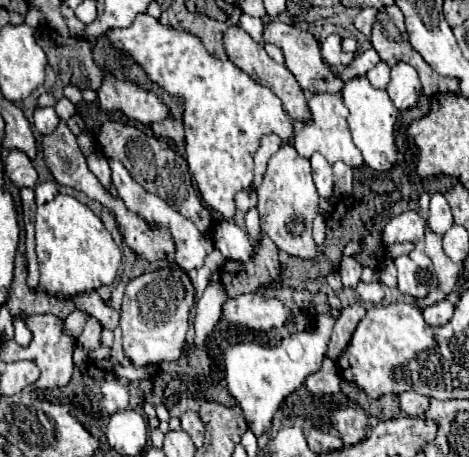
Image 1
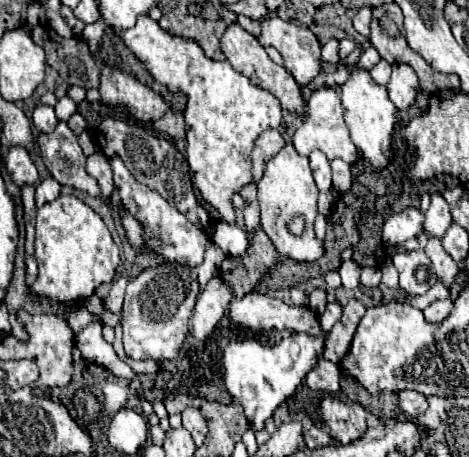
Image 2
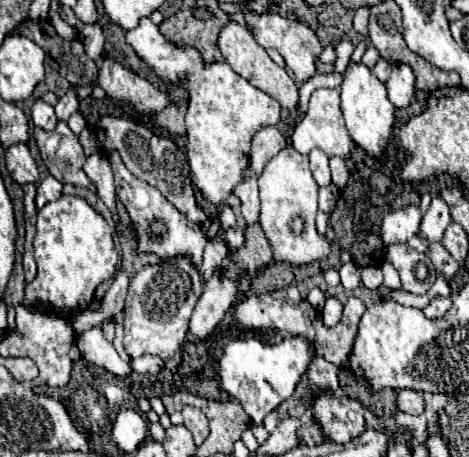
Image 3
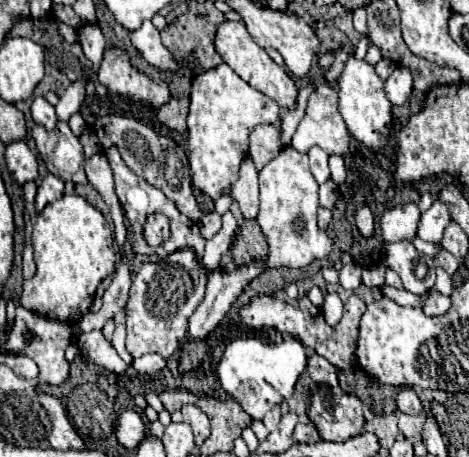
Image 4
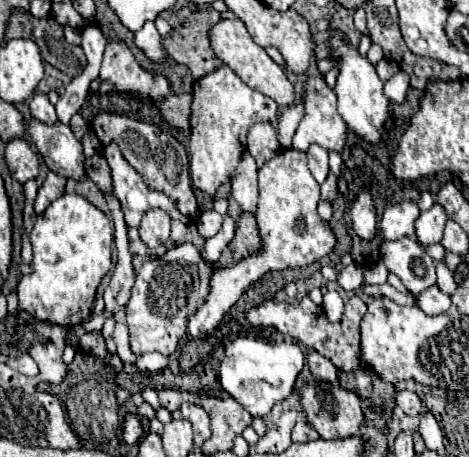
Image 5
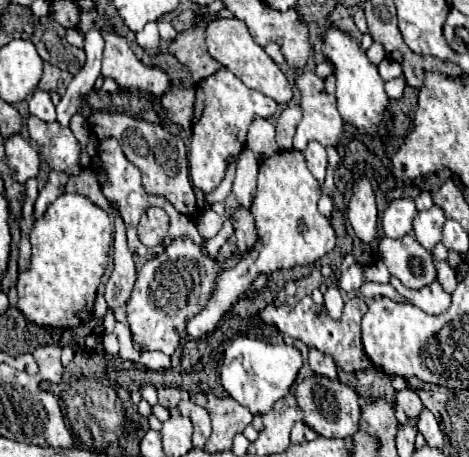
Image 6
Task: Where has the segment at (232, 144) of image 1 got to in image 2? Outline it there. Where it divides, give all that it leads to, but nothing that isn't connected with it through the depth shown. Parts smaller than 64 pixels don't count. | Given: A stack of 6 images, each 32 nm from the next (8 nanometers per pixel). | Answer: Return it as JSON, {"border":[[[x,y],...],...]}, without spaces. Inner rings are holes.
{"border":[[[138,16],[136,24],[128,30],[116,32],[116,36],[132,50],[132,54],[146,66],[146,70],[152,74],[156,82],[166,86],[170,92],[180,92],[186,96],[186,160],[192,172],[193,185],[200,190],[202,198],[214,206],[224,222],[234,222],[234,206],[232,196],[252,180],[252,150],[258,134],[262,134],[268,128],[278,130],[280,134],[286,132],[286,122],[282,116],[280,100],[272,96],[268,90],[252,84],[244,74],[232,68],[228,60],[212,60],[204,56],[204,50],[188,38],[170,34],[160,28],[158,22],[154,22],[150,16]]]}

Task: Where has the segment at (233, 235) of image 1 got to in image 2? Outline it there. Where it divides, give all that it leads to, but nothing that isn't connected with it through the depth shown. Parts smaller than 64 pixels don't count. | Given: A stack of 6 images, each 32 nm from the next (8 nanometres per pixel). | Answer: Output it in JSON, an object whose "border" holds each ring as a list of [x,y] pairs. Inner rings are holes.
{"border":[[[228,222],[216,224],[212,242],[216,246],[220,246],[226,256],[232,256],[232,258],[244,256],[246,250],[248,250],[248,244],[250,244],[248,234],[242,228],[238,228],[236,224],[228,224]]]}

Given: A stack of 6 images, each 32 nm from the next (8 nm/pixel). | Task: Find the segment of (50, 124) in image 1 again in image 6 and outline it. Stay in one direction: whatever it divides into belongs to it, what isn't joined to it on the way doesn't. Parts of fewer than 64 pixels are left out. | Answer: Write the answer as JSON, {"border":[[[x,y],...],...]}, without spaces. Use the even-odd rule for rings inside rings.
{"border":[[[36,90],[30,100],[28,100],[28,106],[30,106],[30,114],[44,120],[44,122],[54,122],[56,120],[56,112],[54,112],[54,104],[48,96],[48,92],[42,92],[42,90]]]}

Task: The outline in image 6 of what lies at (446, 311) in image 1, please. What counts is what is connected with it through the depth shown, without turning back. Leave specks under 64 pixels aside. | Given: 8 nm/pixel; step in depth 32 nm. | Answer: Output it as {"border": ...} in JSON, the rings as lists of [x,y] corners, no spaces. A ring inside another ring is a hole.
{"border":[[[432,282],[430,286],[426,286],[424,290],[418,292],[400,292],[410,304],[416,304],[426,314],[442,314],[448,310],[450,306],[450,294],[446,294],[442,290],[442,286],[436,282]]]}

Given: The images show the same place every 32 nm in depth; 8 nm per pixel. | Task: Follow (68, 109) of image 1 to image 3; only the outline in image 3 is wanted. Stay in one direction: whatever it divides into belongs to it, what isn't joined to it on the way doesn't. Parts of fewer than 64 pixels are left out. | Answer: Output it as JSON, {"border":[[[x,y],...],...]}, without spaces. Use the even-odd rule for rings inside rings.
{"border":[[[68,90],[60,100],[58,100],[58,104],[54,106],[56,108],[56,116],[58,116],[58,120],[68,120],[74,112],[78,112],[78,98],[76,98],[76,94],[72,92],[72,90]]]}

